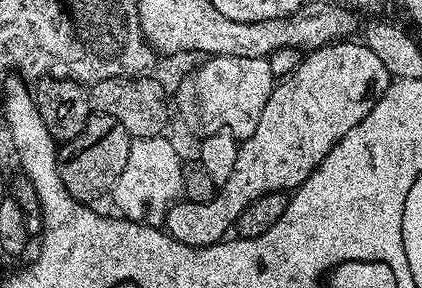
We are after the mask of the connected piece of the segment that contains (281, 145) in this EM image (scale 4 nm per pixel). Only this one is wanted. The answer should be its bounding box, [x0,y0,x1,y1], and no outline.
[173,39,392,249]

